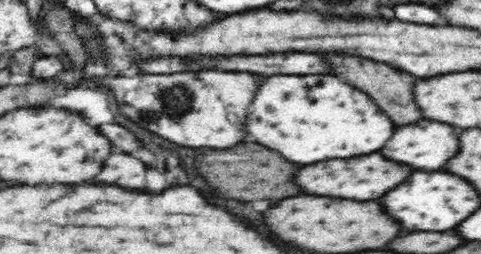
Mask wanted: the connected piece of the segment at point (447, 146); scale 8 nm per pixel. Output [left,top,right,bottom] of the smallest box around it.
[382,119,458,171]

